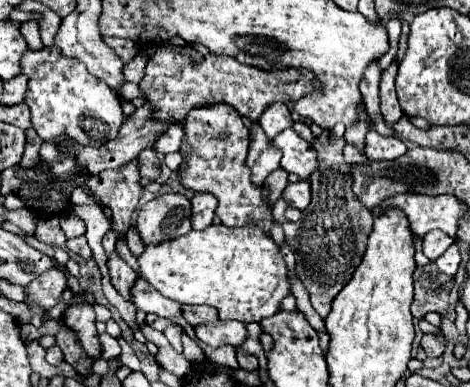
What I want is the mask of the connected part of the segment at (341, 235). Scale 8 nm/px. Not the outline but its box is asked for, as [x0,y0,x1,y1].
[282,130,372,318]

